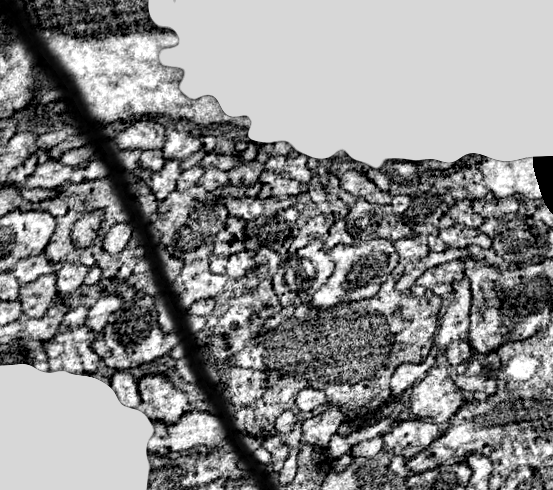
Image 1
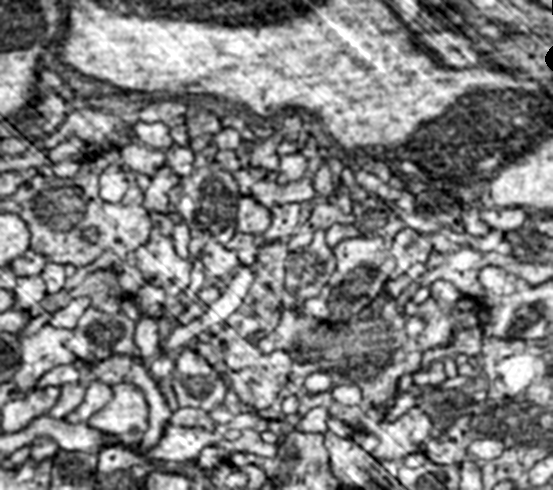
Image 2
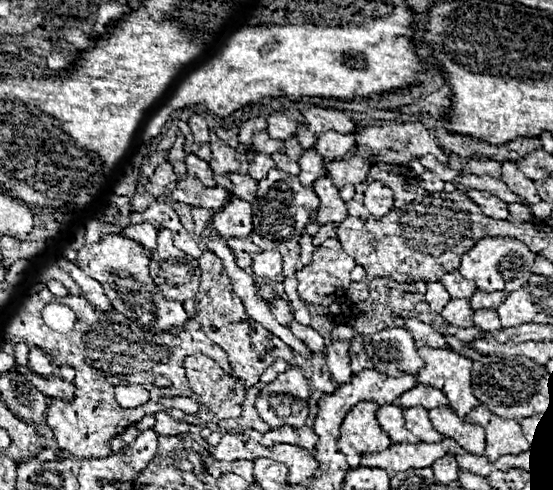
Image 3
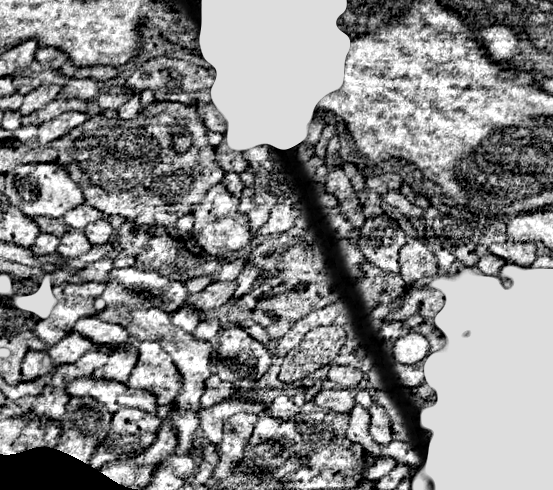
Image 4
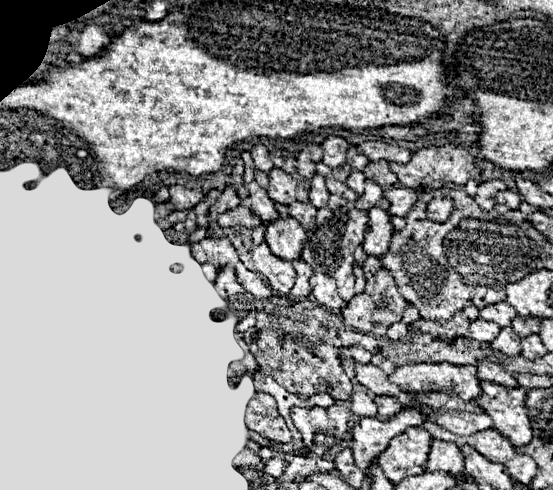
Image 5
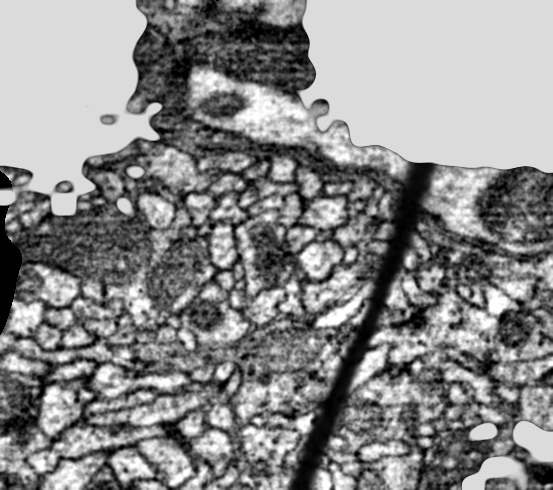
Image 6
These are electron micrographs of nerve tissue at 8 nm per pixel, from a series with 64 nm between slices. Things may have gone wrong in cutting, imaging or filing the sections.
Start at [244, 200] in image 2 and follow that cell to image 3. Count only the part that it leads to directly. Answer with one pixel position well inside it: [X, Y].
[234, 219]

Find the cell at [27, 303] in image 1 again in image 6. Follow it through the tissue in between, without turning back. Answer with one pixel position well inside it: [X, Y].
[76, 337]

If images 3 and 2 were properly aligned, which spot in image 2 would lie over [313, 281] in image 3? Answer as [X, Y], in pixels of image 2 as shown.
[174, 268]

